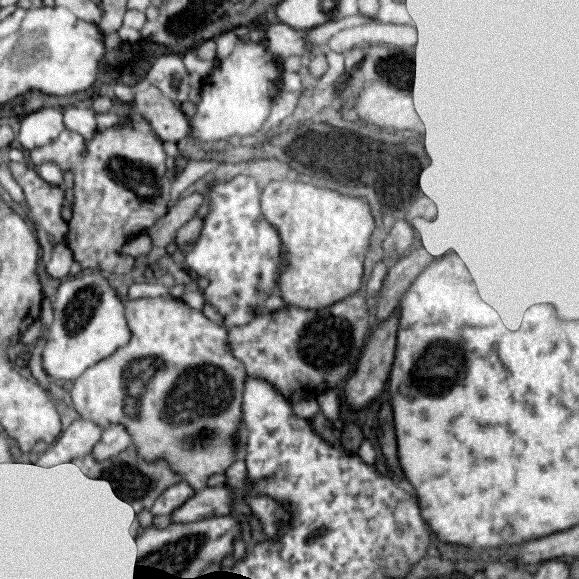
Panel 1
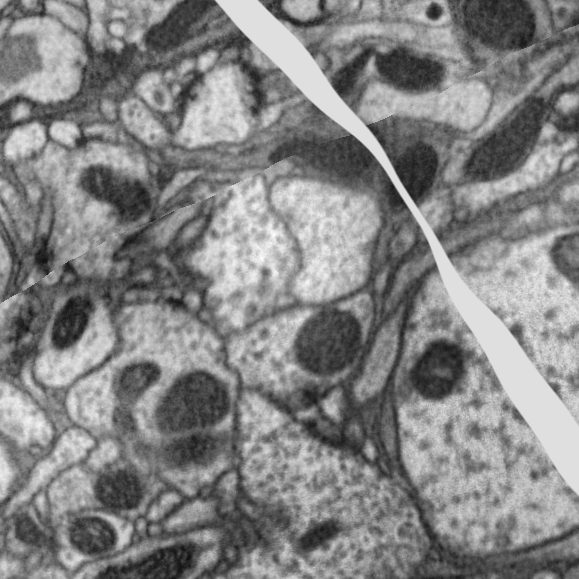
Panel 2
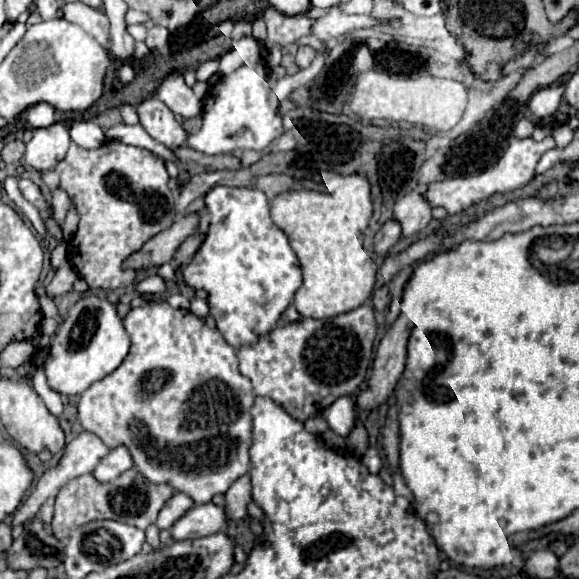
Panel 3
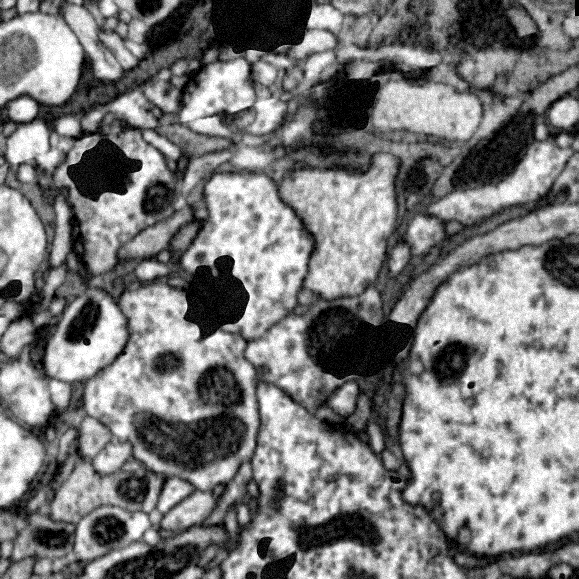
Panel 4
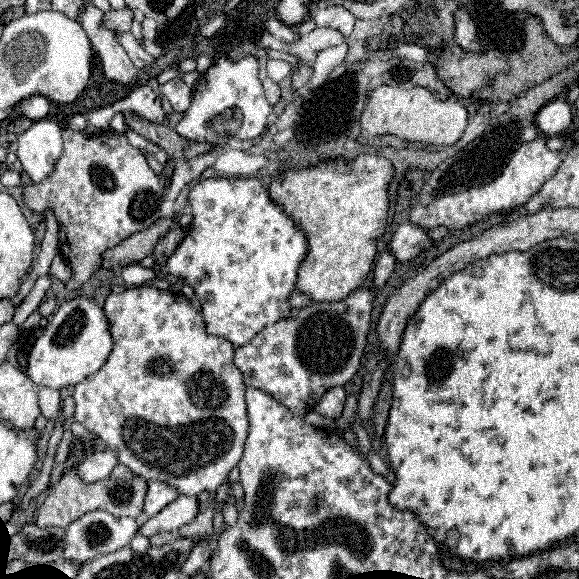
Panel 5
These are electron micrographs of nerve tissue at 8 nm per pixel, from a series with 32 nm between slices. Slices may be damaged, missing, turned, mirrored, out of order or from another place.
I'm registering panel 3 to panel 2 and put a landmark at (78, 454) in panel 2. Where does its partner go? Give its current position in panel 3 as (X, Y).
(89, 461)

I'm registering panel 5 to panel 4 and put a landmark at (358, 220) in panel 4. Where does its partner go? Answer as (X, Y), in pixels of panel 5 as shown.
(346, 224)

